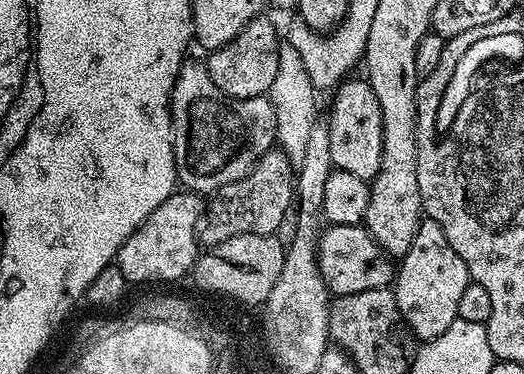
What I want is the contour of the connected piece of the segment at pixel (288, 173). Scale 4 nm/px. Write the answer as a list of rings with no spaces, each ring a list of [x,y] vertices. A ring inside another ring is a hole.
[[[273,149],[260,158],[257,166],[246,177],[237,183],[221,187],[211,196],[212,215],[216,218],[216,227],[225,236],[241,235],[242,233],[258,233],[259,235],[276,235],[279,227],[283,225],[292,203],[294,207],[294,163],[287,158],[280,149]]]

